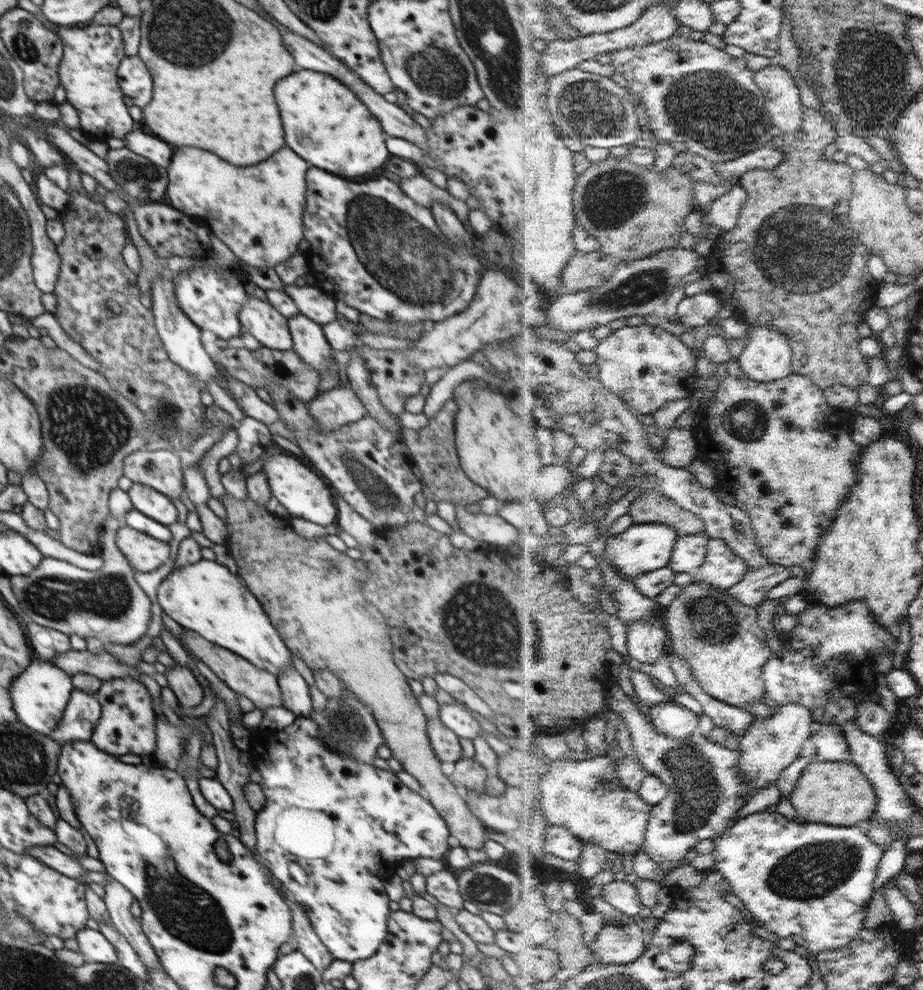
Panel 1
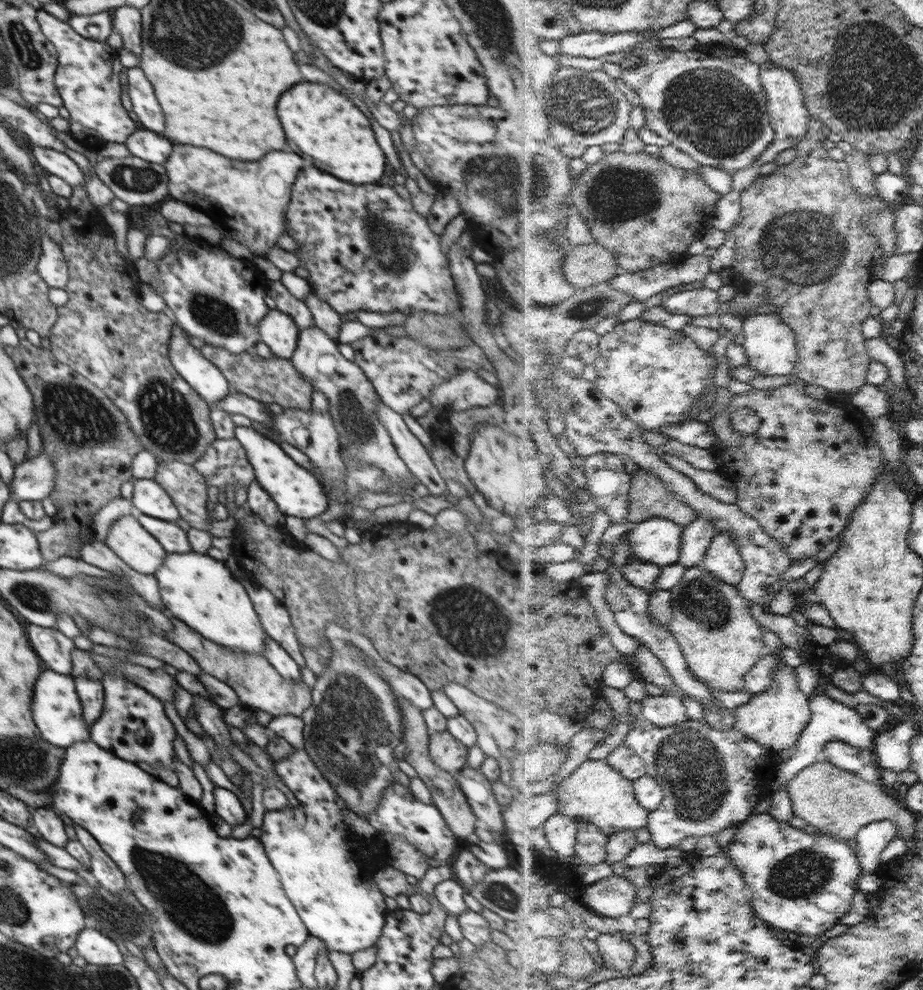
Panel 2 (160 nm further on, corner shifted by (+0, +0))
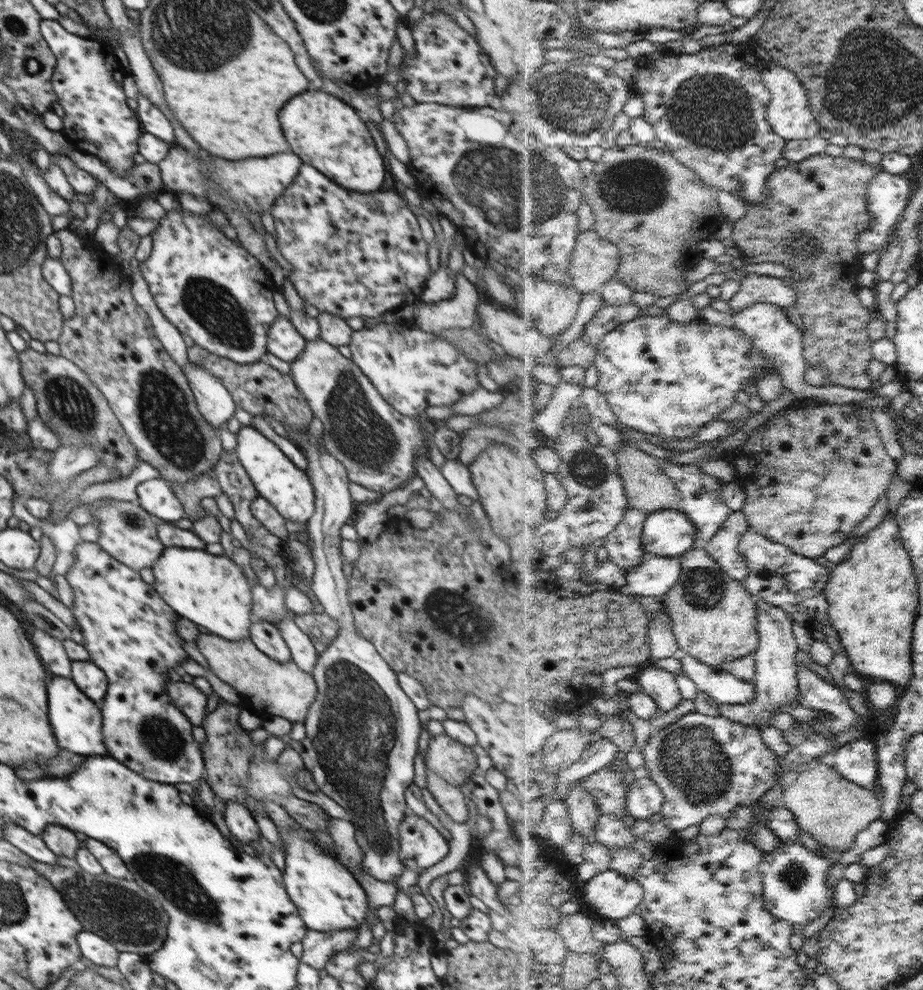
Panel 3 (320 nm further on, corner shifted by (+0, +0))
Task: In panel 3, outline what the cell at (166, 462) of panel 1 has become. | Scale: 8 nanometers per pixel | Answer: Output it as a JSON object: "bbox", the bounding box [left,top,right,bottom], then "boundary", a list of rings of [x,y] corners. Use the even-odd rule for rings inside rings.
{"bbox":[171,471,223,523],"boundary":[[[209,471],[203,476],[191,478],[184,484],[171,484],[174,494],[183,504],[185,518],[192,523],[201,519],[207,512],[201,507],[202,498],[208,498],[208,496],[215,498],[223,493],[222,485],[212,474],[213,472]]]}

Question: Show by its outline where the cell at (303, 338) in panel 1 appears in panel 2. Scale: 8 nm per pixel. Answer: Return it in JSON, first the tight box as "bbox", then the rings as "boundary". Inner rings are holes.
{"bbox":[291,326,417,495],"boundary":[[[316,326],[299,330],[296,351],[291,357],[292,365],[312,385],[313,390],[321,392],[327,398],[338,441],[341,448],[347,448],[349,457],[381,468],[389,480],[407,480],[412,487],[406,487],[402,494],[411,495],[417,482],[398,454],[386,428],[378,420],[377,406],[381,403],[381,398],[364,372],[354,362],[346,360],[338,346],[338,342]]]}

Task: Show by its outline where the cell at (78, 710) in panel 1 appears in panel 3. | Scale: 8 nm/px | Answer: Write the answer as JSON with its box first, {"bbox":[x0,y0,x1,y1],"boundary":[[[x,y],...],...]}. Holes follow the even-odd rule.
{"bbox":[71,661,107,707],"boundary":[[[72,661],[71,676],[74,684],[99,707],[107,691],[107,676],[90,661]]]}

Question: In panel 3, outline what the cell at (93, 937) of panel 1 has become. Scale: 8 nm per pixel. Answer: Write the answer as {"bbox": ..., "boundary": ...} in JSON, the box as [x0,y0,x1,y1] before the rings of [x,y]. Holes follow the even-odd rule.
{"bbox":[77,930,120,966],"boundary":[[[82,930],[77,934],[77,943],[82,956],[95,965],[117,966],[120,950],[104,937]]]}

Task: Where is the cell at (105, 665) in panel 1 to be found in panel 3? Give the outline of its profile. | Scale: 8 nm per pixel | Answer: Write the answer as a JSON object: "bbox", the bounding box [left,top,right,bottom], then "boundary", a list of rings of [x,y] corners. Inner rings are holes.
{"bbox":[165,680,208,726],"boundary":[[[167,680],[165,689],[175,705],[188,717],[193,726],[203,723],[203,718],[208,713],[206,704],[208,704],[208,696],[197,688],[194,683],[186,683],[185,681]]]}

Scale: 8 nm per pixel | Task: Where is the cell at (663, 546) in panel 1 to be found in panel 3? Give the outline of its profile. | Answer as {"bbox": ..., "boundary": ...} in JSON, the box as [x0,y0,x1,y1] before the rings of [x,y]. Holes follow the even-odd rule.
{"bbox":[643,509,699,557],"boundary":[[[680,509],[661,510],[649,515],[643,534],[644,548],[660,556],[684,557],[695,548],[699,528]]]}

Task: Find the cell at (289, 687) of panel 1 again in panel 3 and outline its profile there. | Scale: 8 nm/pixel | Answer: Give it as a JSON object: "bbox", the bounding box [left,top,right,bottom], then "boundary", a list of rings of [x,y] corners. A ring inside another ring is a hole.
{"bbox":[248,620,292,663],"boundary":[[[255,620],[249,628],[248,637],[259,651],[267,654],[270,658],[281,663],[292,659],[291,650],[274,624]]]}

